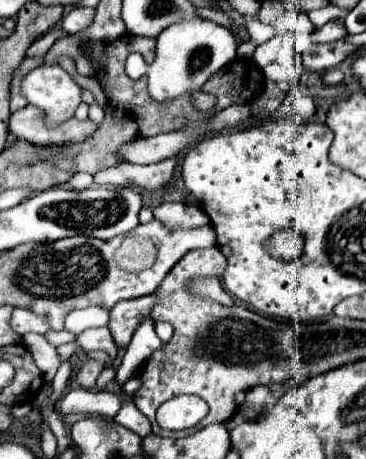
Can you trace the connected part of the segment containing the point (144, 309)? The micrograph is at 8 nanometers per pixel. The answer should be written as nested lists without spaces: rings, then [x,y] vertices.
[[[150,294],[150,296],[140,296],[140,298],[134,298],[134,300],[124,300],[124,302],[118,302],[112,310],[110,310],[110,322],[108,322],[108,328],[114,336],[114,342],[122,348],[122,346],[128,346],[134,330],[138,328],[138,324],[144,320],[144,318],[150,318],[150,312],[156,304],[156,296]]]

